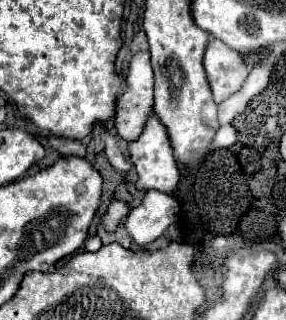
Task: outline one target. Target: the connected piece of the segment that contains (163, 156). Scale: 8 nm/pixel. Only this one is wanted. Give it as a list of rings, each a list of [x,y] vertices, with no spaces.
[[[156,117],[148,119],[148,127],[144,127],[138,141],[129,143],[129,153],[138,171],[136,189],[156,189],[172,197],[176,195],[180,171],[168,143],[168,133]]]

